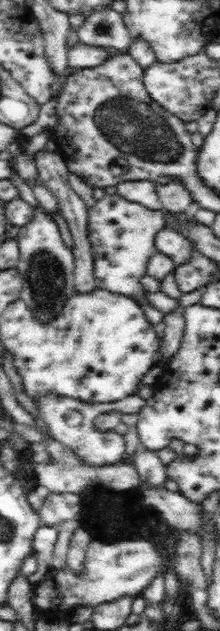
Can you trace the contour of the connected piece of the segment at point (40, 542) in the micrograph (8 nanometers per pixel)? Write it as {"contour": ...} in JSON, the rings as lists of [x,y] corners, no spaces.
{"contour":[[[41,526],[33,537],[33,555],[37,559],[37,571],[27,577],[31,586],[37,585],[52,570],[51,562],[59,532],[51,526]]]}

